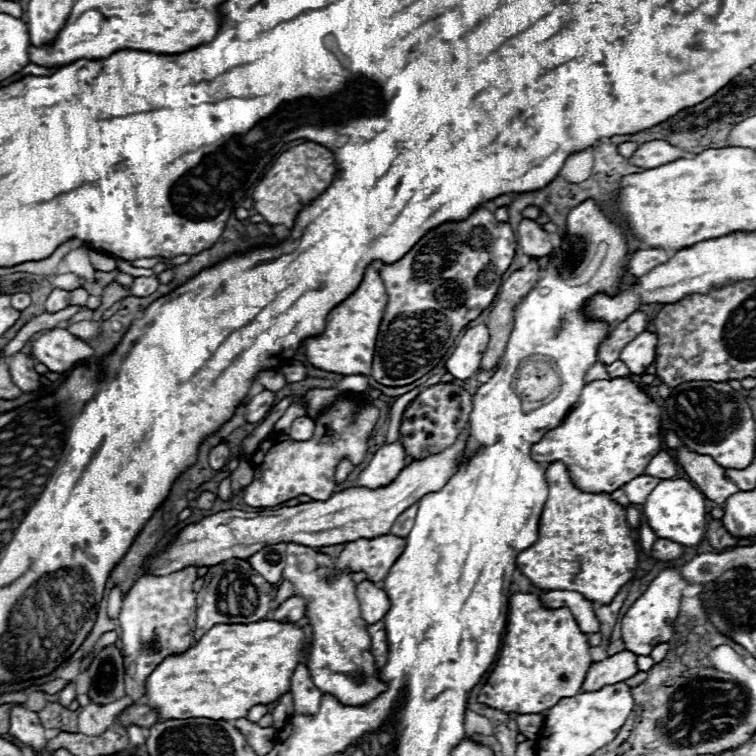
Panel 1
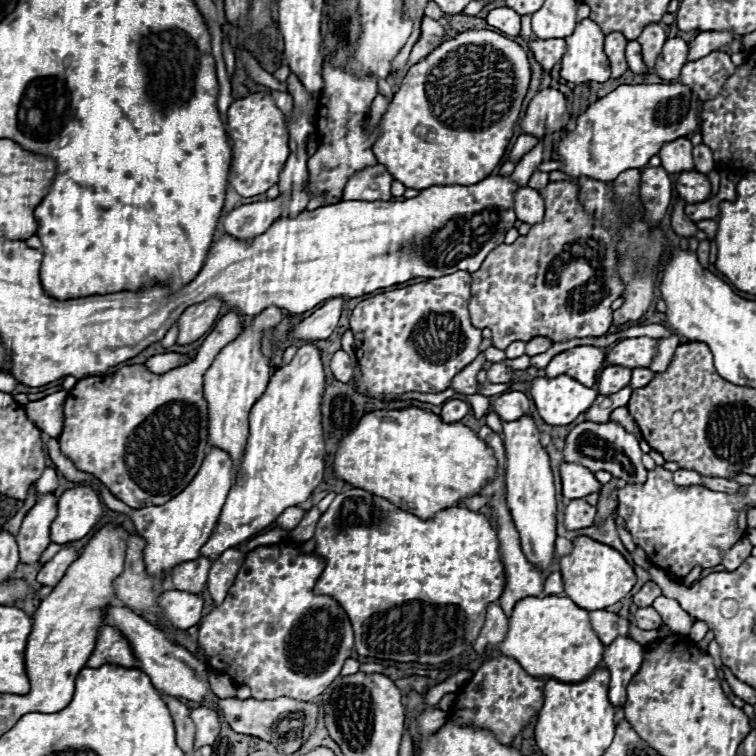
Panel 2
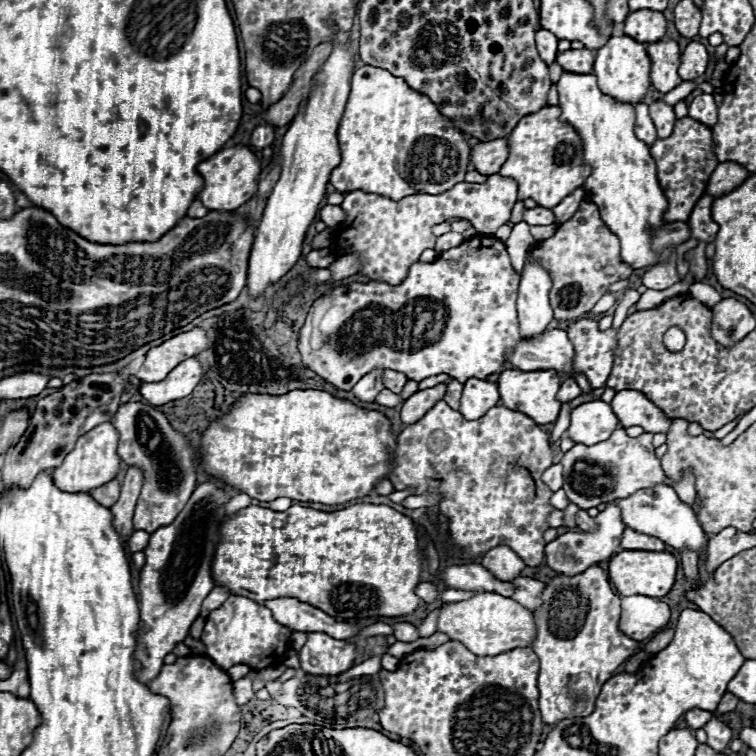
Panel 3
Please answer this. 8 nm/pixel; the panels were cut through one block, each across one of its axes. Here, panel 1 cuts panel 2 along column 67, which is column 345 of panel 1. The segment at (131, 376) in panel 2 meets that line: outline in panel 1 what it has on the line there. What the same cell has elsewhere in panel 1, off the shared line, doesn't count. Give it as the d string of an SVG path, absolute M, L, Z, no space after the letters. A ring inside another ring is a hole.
M340 398L330 412L322 414L318 420L316 420L316 430L314 430L314 436L306 442L296 442L292 440L288 434L284 432L272 432L260 446L258 450L252 454L252 466L254 466L254 480L242 490L244 494L244 502L248 506L254 506L254 508L270 508L270 506L278 506L286 500L292 500L296 496L310 496L314 500L328 500L332 494L334 494L334 472L336 472L336 466L342 458L348 458L352 464L360 464L366 456L366 450L368 450L368 436L370 432L374 430L374 424L378 420L378 408L374 408L372 404L368 404L366 400L362 400L360 406L354 406L348 398Z

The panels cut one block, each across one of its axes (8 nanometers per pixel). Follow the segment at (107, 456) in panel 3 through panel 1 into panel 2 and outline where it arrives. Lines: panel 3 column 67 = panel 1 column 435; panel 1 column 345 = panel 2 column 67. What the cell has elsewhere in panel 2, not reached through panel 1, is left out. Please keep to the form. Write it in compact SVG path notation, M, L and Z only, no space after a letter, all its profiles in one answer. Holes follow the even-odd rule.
M76 486L58 498L58 516L52 522L50 538L56 544L70 544L84 538L100 520L104 504L92 486Z

